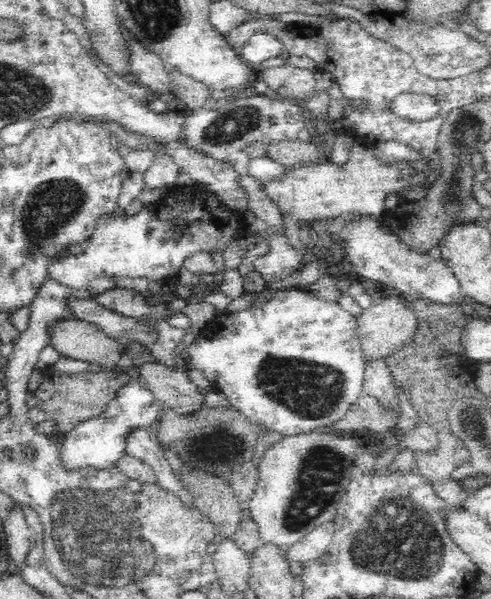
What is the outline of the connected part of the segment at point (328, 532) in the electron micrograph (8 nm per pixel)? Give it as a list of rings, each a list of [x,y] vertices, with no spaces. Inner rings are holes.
[[[327,522],[306,533],[304,538],[297,540],[286,552],[291,561],[304,564],[306,561],[319,557],[330,546],[334,536],[334,525]]]

